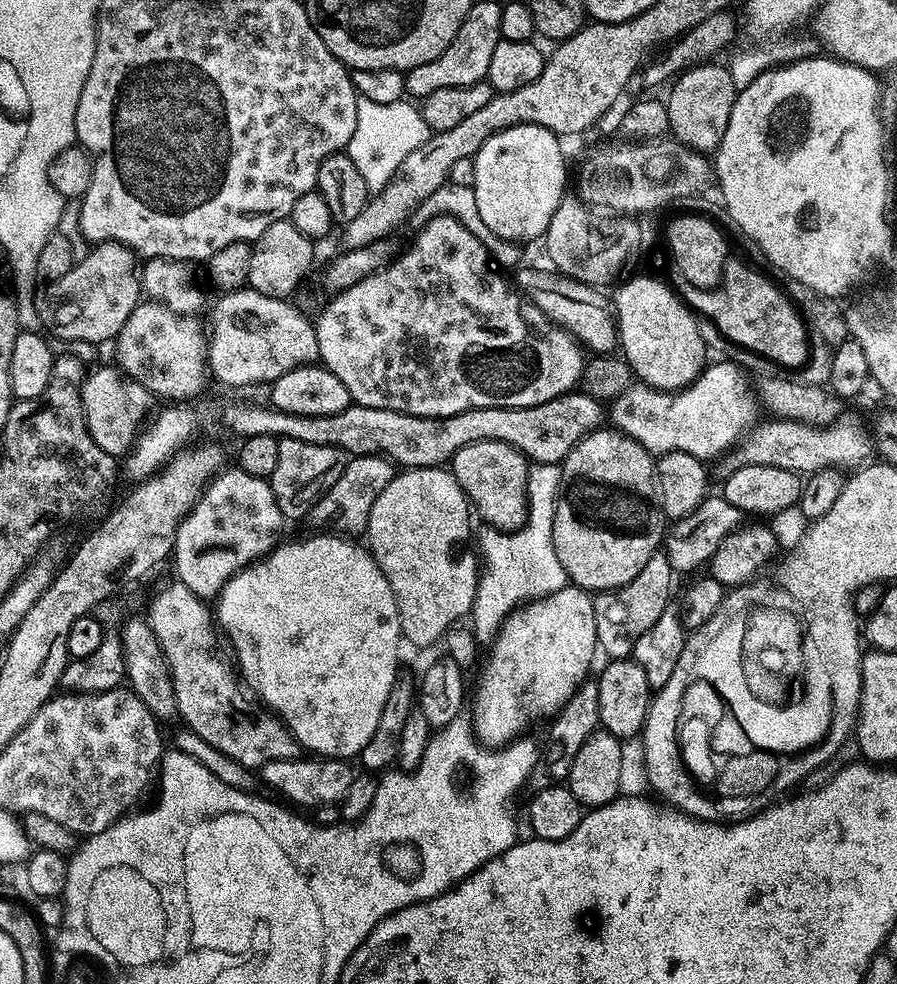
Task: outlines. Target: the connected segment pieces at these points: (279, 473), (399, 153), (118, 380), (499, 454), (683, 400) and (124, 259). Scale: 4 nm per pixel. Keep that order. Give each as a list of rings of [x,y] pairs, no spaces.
[[[289,436],[283,437],[278,446],[278,463],[270,477],[278,510],[282,510],[289,521],[300,520],[304,515],[307,517],[310,505],[319,500],[330,486],[334,486],[334,482],[338,482],[345,463],[345,453],[334,446],[310,446],[310,442],[298,442]]]
[[[357,96],[358,126],[354,126],[354,138],[350,138],[347,146],[348,157],[358,166],[362,178],[366,181],[369,193],[381,192],[390,182],[390,178],[406,162],[406,154],[416,149],[417,144],[426,142],[430,129],[422,118],[419,107],[407,99],[398,102],[370,102]]]
[[[115,367],[112,368],[89,371],[84,377],[84,385],[80,388],[80,397],[90,438],[94,438],[94,442],[98,442],[98,446],[102,446],[106,454],[124,458],[132,451],[146,421],[153,415],[154,397],[150,390],[125,378]]]
[[[483,440],[462,446],[452,455],[450,471],[464,491],[471,511],[485,520],[489,529],[517,532],[528,523],[528,478],[530,464],[520,451],[506,442]]]
[[[709,363],[700,377],[687,388],[675,392],[661,392],[659,388],[648,388],[648,420],[640,420],[641,385],[634,382],[616,400],[611,401],[611,423],[624,435],[635,440],[641,439],[640,432],[648,432],[648,440],[643,441],[647,452],[685,452],[694,454],[699,460],[711,461],[711,456],[717,457],[725,448],[731,447],[740,436],[747,433],[757,419],[757,403],[753,395],[751,398],[748,394],[740,374],[741,369],[735,363]]]
[[[105,240],[89,247],[77,259],[70,274],[62,274],[62,278],[51,281],[48,288],[39,297],[40,323],[49,337],[57,336],[60,340],[73,340],[76,344],[100,344],[103,340],[115,341],[120,335],[122,326],[130,318],[136,305],[142,300],[142,276],[138,271],[138,257],[132,249],[124,244],[115,244],[113,240]]]

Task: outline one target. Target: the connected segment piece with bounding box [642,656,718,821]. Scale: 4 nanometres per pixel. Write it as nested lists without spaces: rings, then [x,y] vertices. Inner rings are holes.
[[[689,656],[678,658],[678,666],[670,674],[666,686],[655,689],[651,702],[648,703],[646,722],[642,729],[644,740],[644,772],[648,775],[648,784],[653,788],[655,795],[665,804],[671,804],[687,812],[690,816],[699,816],[702,820],[718,821],[718,810],[700,796],[695,795],[695,788],[688,782],[684,768],[680,768],[680,759],[676,756],[675,723],[680,717],[680,702],[684,699],[684,679],[688,676]]]

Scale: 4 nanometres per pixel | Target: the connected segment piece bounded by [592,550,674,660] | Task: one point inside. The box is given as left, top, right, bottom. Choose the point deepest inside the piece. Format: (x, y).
(621, 616)

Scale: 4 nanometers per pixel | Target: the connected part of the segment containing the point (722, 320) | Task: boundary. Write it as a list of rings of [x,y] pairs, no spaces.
[[[729,258],[724,263],[724,277],[717,288],[699,288],[681,283],[678,288],[679,295],[693,313],[709,319],[717,327],[723,339],[729,340],[737,349],[748,349],[773,365],[781,364],[784,368],[800,368],[808,360],[808,340],[810,333],[795,304],[788,299],[788,293],[783,287],[771,284],[760,272],[755,272],[748,264],[736,258]]]

